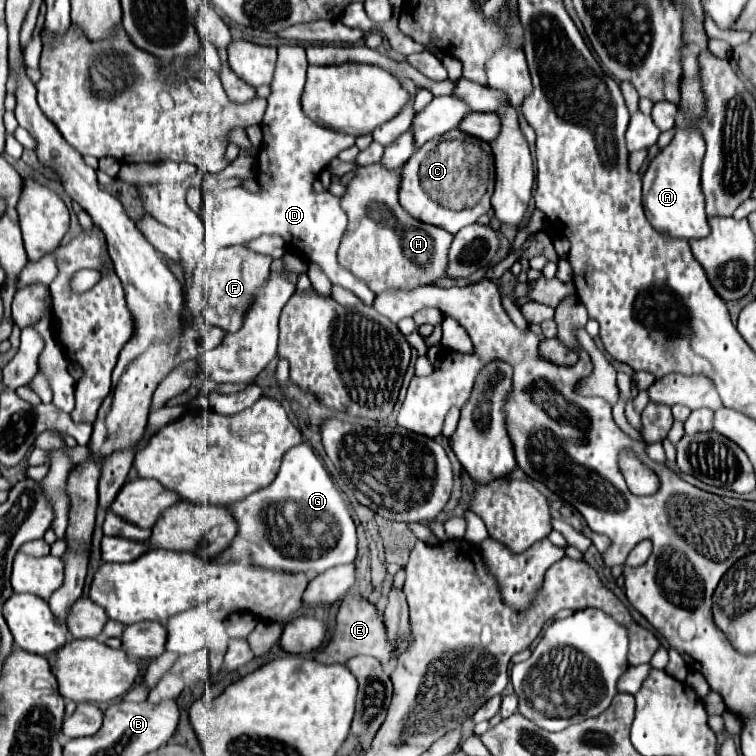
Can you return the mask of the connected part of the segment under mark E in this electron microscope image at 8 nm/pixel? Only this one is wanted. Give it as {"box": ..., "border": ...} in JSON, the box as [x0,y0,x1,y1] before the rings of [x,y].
{"box":[317,594,391,664],"border":[[[347,594],[343,598],[343,604],[341,604],[339,612],[337,612],[337,628],[333,632],[333,638],[325,646],[325,650],[317,654],[317,660],[323,662],[323,664],[335,664],[335,662],[345,664],[349,658],[353,658],[357,654],[375,656],[377,660],[381,660],[385,664],[385,662],[389,662],[391,646],[387,642],[385,626],[381,622],[379,614],[377,614],[377,608],[359,594]]]}

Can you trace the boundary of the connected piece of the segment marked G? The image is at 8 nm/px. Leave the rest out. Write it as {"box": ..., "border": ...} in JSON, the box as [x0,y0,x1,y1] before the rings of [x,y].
{"box":[219,444,357,574],"border":[[[299,444],[283,456],[281,470],[277,478],[267,486],[247,496],[241,502],[231,506],[233,516],[239,522],[239,532],[233,538],[231,546],[219,554],[221,562],[249,562],[255,566],[265,566],[283,572],[303,572],[303,574],[321,574],[331,566],[349,564],[357,558],[357,530],[351,518],[349,506],[341,492],[337,490],[333,478],[321,464],[321,458],[313,452],[309,444]]]}

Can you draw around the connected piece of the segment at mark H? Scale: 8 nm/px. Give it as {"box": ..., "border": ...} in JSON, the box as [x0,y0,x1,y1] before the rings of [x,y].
{"box":[329,158,453,294],"border":[[[339,158],[329,164],[329,172],[337,176],[343,176],[353,168],[359,168],[357,176],[349,182],[347,194],[341,198],[349,226],[339,248],[339,262],[355,276],[365,280],[375,294],[389,288],[409,290],[441,278],[445,274],[447,248],[453,236],[439,226],[417,222],[417,218],[403,210],[397,198],[401,188],[401,170],[385,170],[381,164],[341,164]]]}

